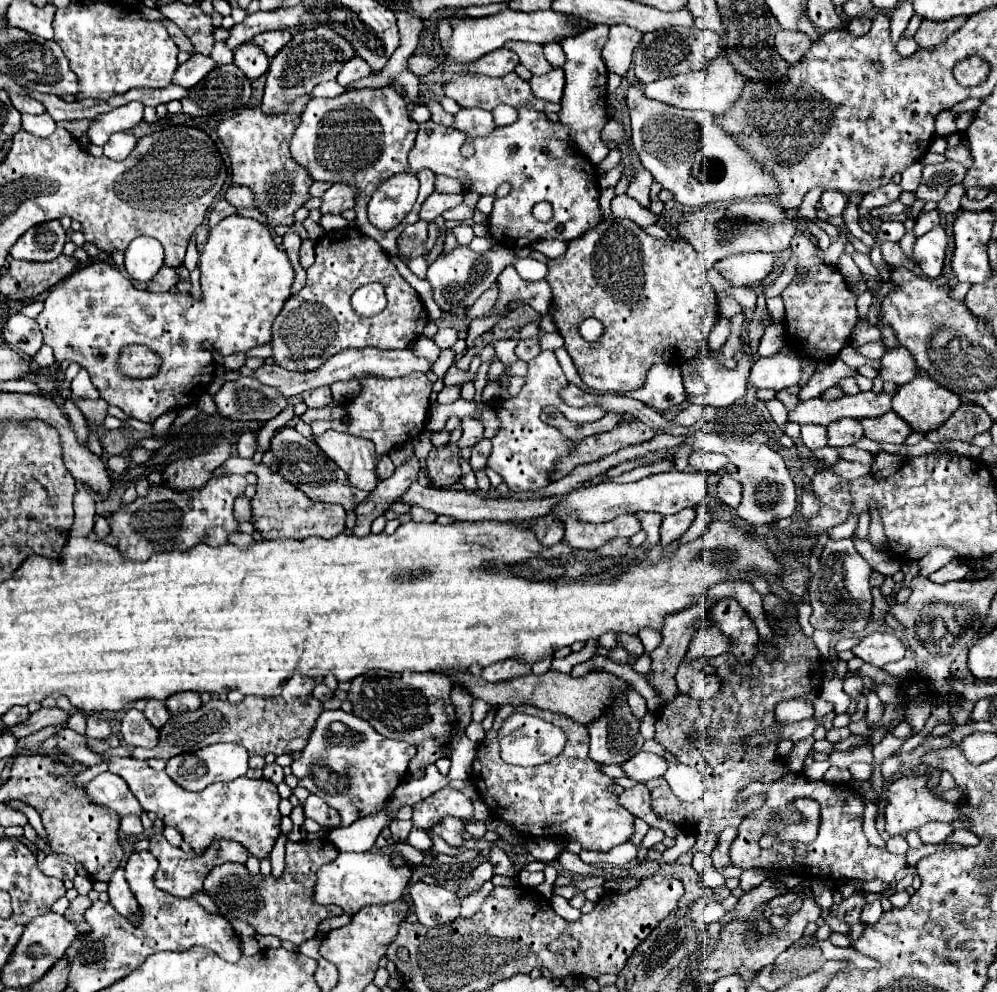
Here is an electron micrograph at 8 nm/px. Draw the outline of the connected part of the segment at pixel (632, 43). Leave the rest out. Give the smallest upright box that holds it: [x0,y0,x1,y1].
[603,24,643,76]

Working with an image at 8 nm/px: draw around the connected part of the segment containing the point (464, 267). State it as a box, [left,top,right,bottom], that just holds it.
[427,244,515,312]

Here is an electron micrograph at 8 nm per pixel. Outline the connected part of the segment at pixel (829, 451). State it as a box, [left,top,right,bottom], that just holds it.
[813,448,841,464]

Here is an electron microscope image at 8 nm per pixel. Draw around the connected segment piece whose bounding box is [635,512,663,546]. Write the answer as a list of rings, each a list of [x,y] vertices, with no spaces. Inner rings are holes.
[[[635,512],[635,516],[639,518],[643,530],[647,532],[647,542],[645,546],[653,546],[659,542],[659,526],[663,522],[661,514],[653,514],[653,512]]]

